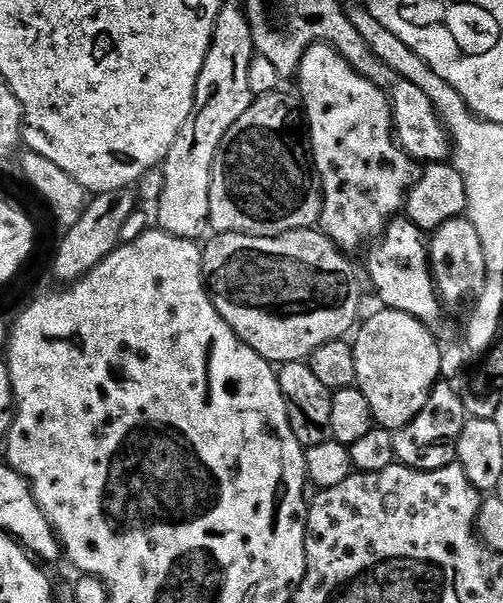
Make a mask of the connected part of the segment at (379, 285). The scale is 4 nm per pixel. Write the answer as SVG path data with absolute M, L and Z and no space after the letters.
M408 218L390 220L376 243L368 249L369 280L384 307L411 314L411 318L419 318L419 322L436 329L437 323L444 318L446 309L443 307L441 294L437 291L437 283L433 280L429 246L427 234L422 228L415 226L415 222Z

